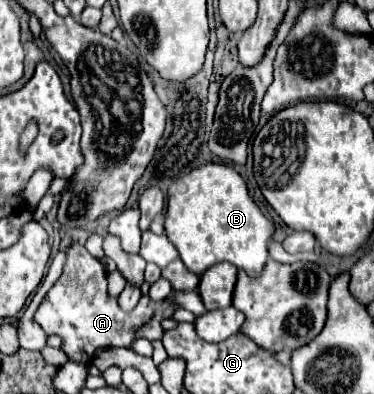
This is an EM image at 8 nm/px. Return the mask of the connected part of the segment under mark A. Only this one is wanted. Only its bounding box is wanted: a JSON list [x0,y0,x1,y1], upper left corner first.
[34,243,164,363]

